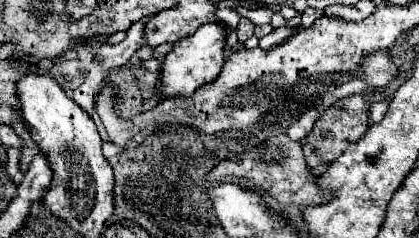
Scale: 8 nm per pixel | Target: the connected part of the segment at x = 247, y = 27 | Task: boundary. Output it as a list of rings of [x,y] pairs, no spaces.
[[[239,19],[239,27],[237,27],[237,37],[239,41],[243,43],[245,39],[253,37],[253,31],[255,31],[255,25],[249,21],[249,19]]]

